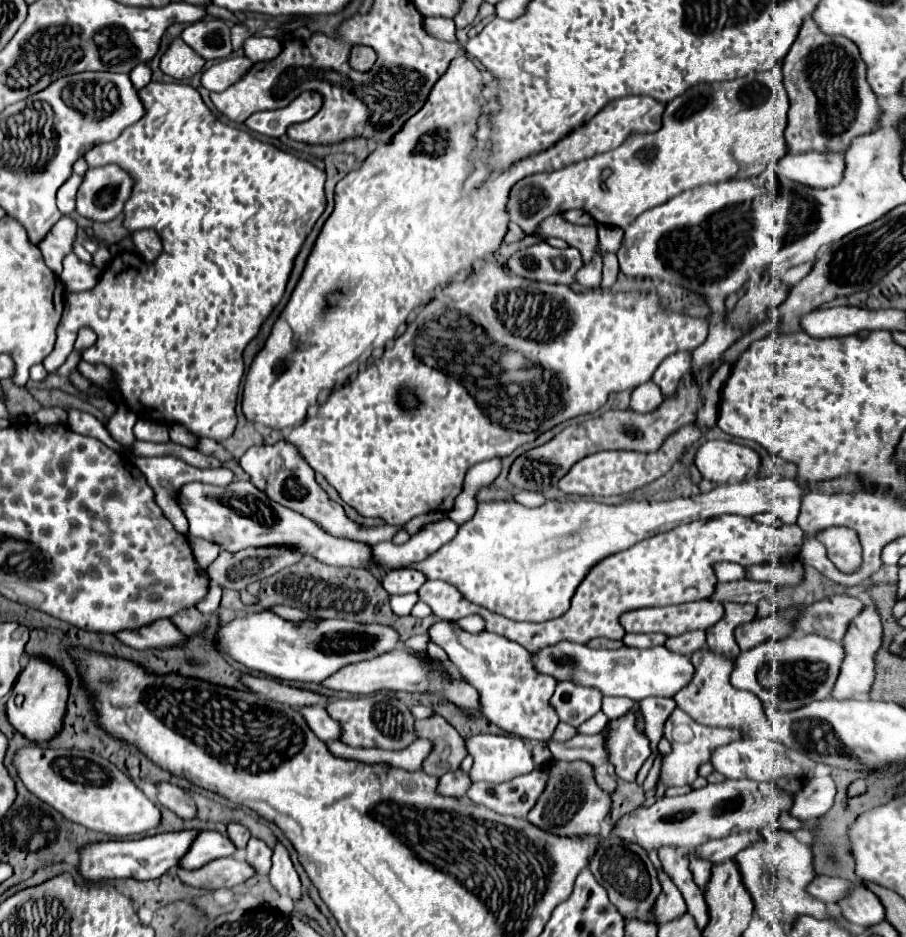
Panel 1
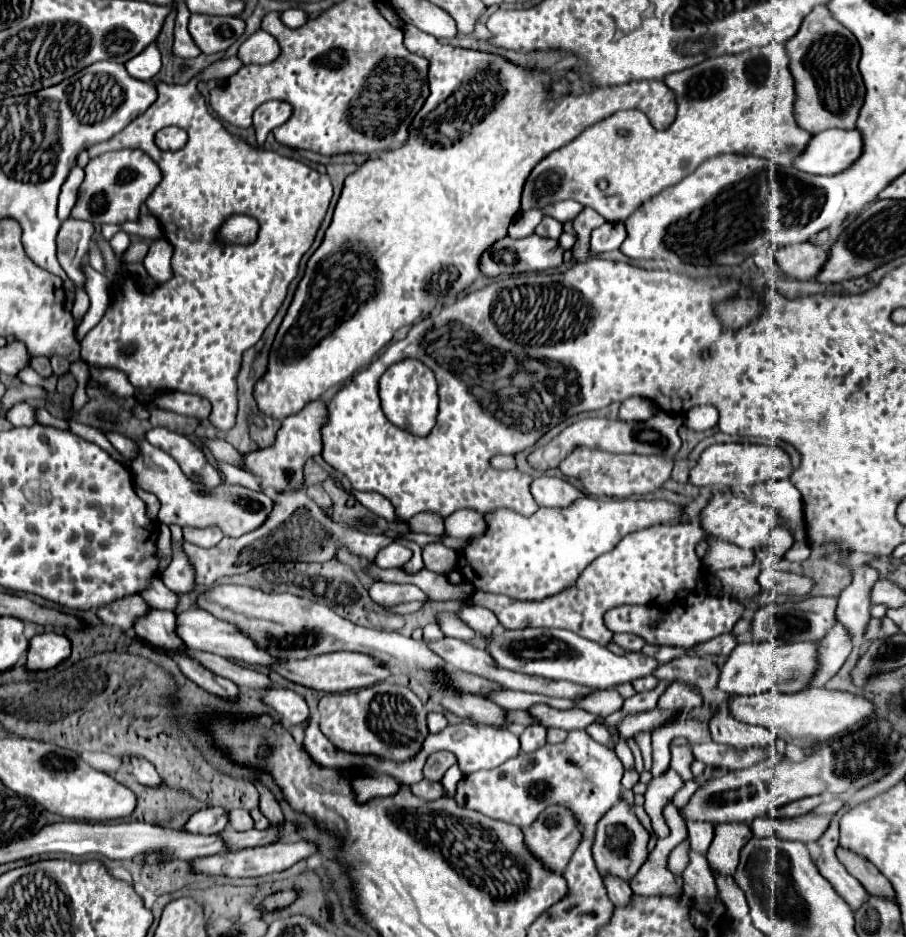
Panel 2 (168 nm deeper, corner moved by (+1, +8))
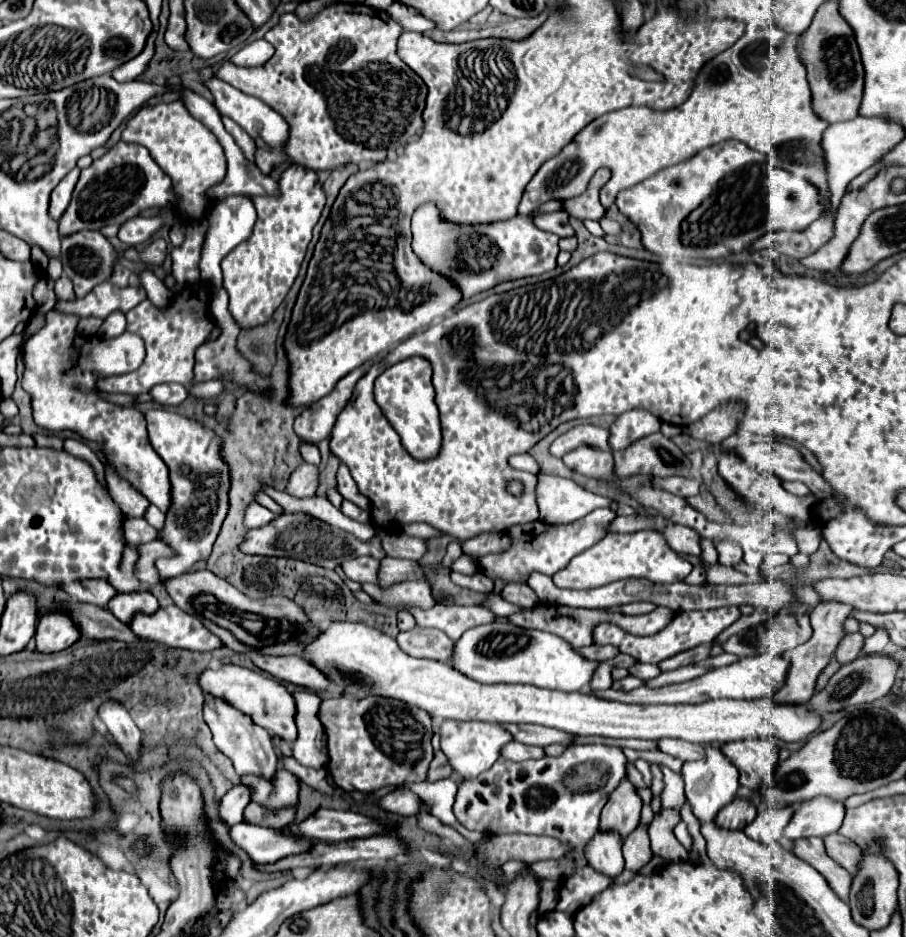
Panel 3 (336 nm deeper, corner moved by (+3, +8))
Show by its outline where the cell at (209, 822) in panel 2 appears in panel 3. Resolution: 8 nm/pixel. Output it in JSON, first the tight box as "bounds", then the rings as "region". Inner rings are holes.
{"bounds":[219,786,249,826],"region":[[[233,786],[219,802],[219,820],[227,826],[241,822],[243,810],[249,804],[249,788],[247,786]]]}

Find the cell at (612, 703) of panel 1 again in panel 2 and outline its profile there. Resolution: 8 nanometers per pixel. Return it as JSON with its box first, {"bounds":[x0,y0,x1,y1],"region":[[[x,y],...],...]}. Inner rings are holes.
{"bounds":[577,688,623,718],"region":[[[609,688],[605,692],[593,694],[591,698],[585,698],[583,704],[577,704],[577,706],[587,710],[587,712],[593,712],[593,714],[599,714],[599,716],[605,718],[605,716],[617,712],[623,706],[623,698],[613,688]]]}

